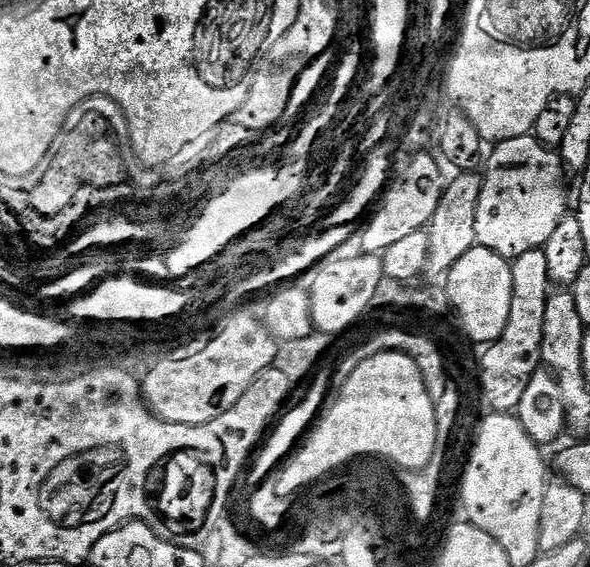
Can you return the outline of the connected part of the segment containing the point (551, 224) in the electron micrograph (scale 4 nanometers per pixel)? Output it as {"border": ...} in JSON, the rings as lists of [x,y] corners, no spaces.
{"border":[[[532,134],[505,139],[492,150],[489,164],[483,170],[475,233],[480,246],[512,261],[523,253],[544,248],[559,221],[563,221],[567,214],[567,168],[554,148],[546,147]]]}

